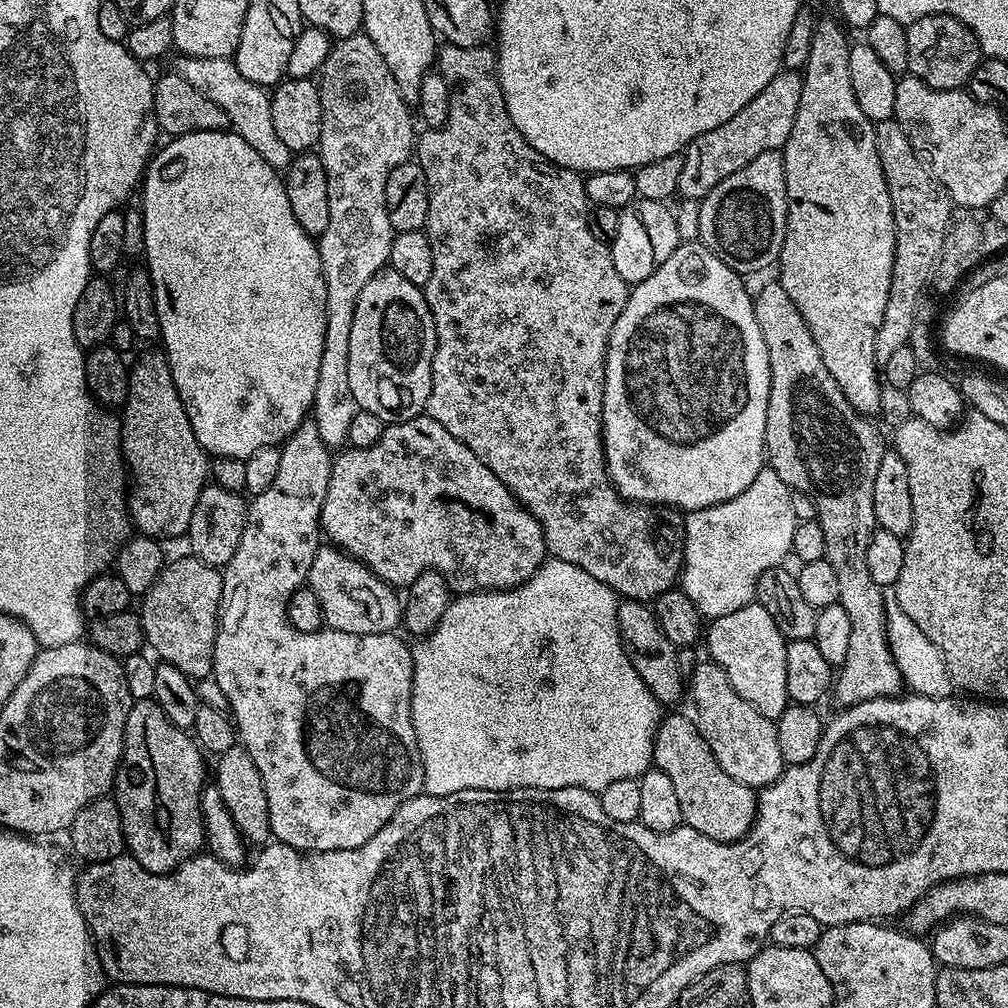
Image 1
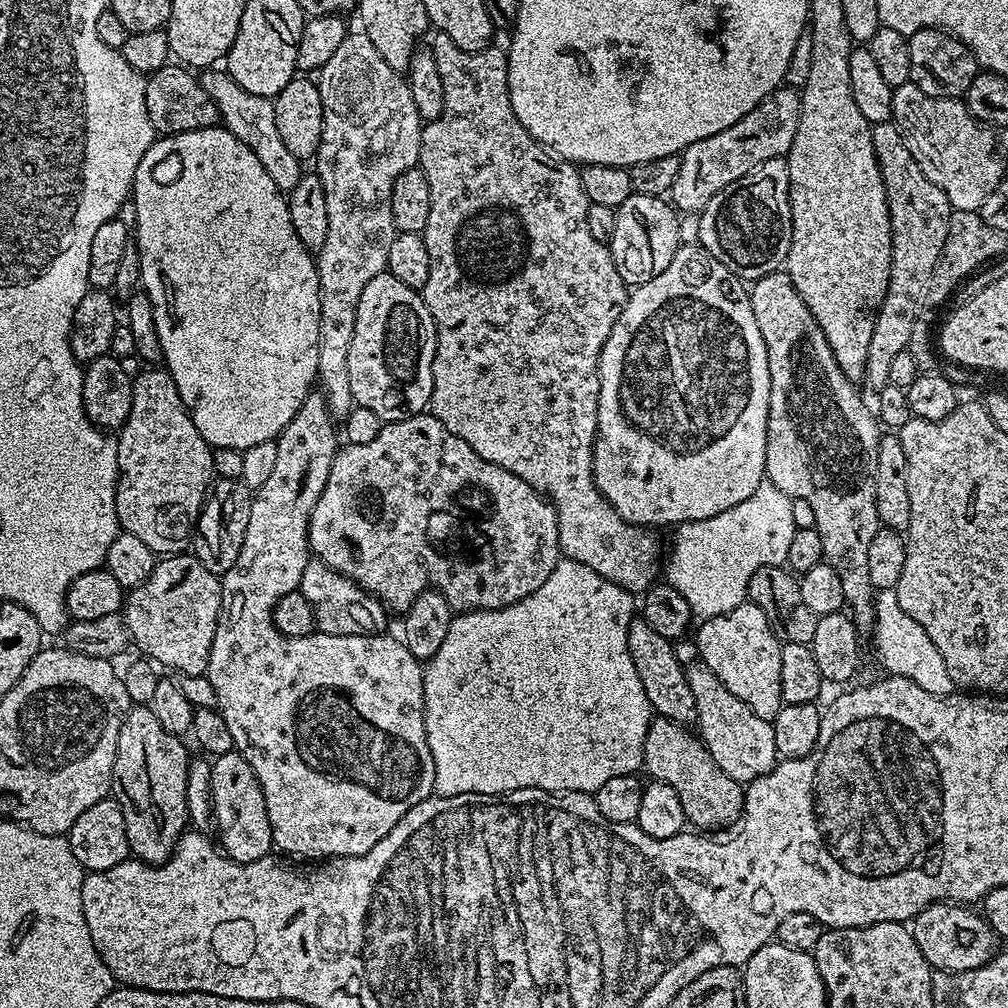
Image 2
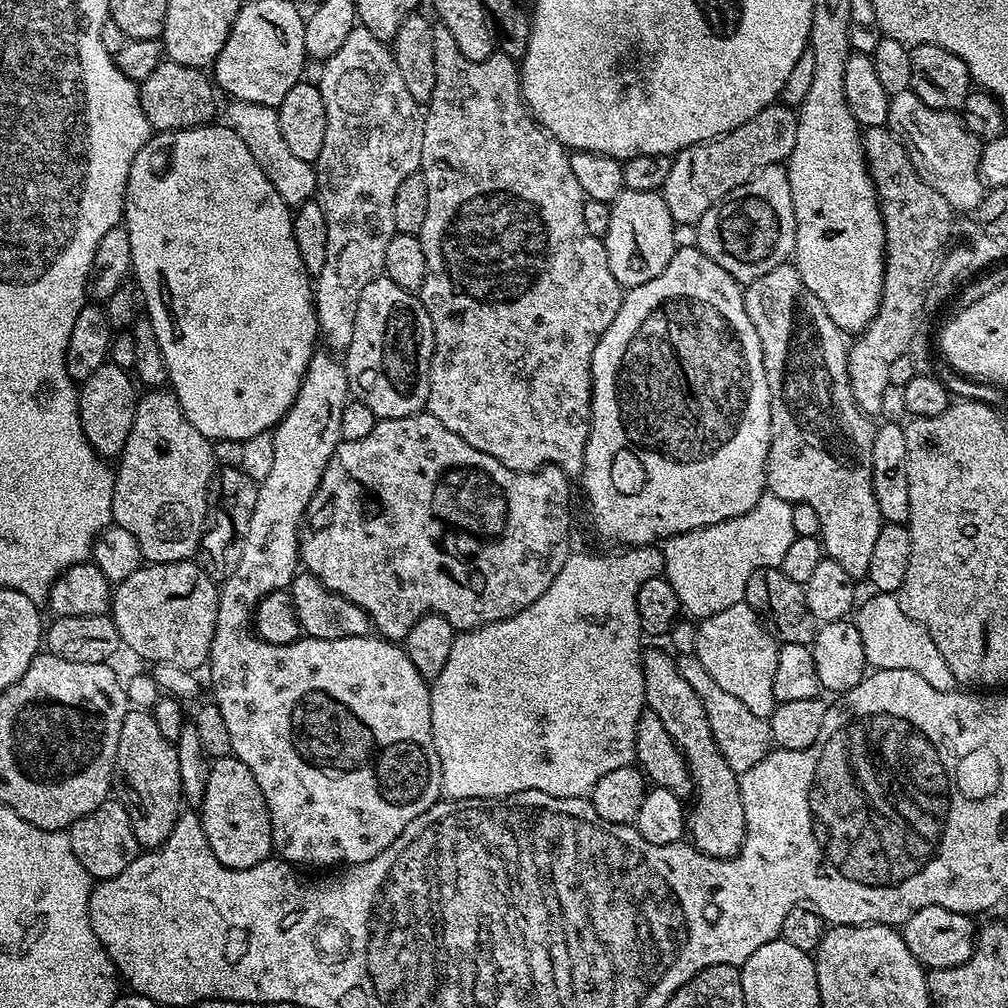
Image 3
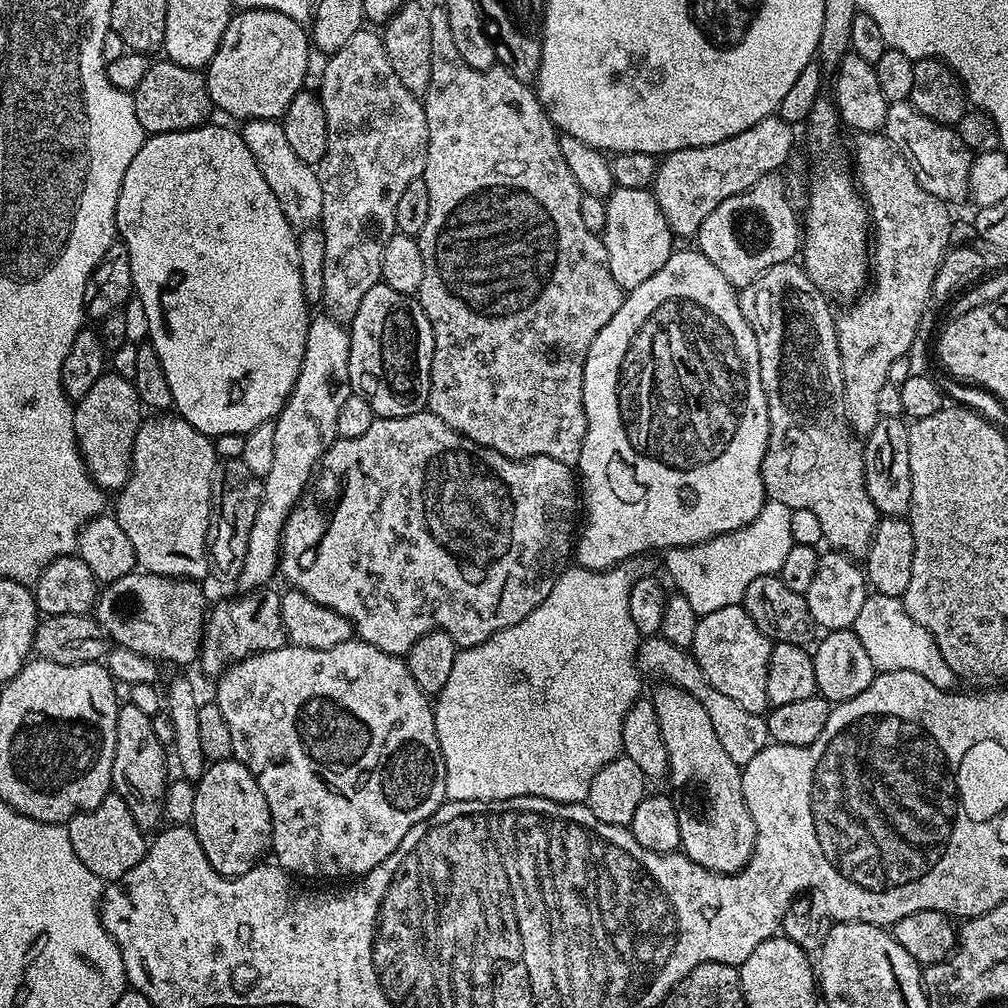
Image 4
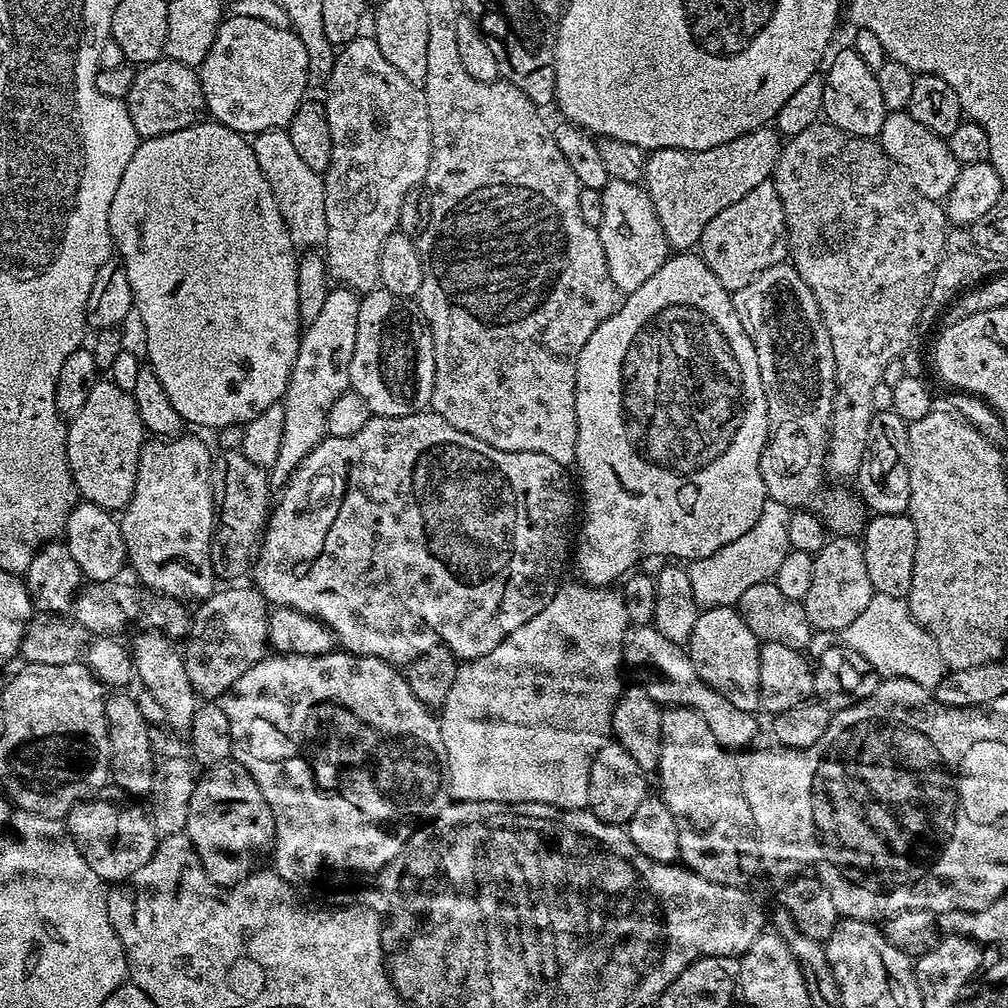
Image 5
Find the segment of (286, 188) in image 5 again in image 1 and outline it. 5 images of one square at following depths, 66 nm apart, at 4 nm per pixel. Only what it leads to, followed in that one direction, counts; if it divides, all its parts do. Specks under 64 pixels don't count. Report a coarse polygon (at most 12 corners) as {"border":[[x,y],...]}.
{"border":[[181,55],[194,90],[226,110],[231,131],[272,168],[294,153],[279,140],[263,84],[235,59]]}

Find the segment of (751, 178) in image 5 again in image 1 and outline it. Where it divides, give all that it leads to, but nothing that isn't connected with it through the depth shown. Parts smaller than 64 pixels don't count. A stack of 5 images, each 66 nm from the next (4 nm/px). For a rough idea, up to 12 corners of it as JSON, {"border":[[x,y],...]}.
{"border":[[781,70],[682,153],[679,195],[701,201],[794,130],[801,73]]}

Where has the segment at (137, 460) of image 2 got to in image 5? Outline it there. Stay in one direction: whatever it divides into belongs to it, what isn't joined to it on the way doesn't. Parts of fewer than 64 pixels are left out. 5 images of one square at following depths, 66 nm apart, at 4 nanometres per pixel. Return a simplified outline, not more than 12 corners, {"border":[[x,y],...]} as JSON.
{"border":[[152,438],[119,517],[145,589],[211,596],[212,452]]}

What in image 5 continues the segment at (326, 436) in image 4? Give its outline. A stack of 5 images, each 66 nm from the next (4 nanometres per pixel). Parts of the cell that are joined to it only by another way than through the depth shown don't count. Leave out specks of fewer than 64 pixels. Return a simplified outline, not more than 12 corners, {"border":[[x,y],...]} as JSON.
{"border":[[333,287],[304,329],[282,401],[273,485],[328,435],[350,388],[361,297]]}

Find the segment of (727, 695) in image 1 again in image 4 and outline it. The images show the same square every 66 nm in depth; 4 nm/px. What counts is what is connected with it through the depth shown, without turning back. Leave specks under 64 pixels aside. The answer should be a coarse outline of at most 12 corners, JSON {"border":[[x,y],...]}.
{"border":[[641,639],[636,666],[706,706],[726,754],[748,764],[767,719],[714,690],[689,649]]}

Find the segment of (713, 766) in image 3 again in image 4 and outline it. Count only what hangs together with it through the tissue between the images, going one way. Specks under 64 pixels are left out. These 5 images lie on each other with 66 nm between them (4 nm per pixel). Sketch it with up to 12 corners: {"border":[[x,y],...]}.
{"border":[[667,682],[650,696],[680,788],[680,848],[741,872],[756,827],[741,765],[706,706]]}

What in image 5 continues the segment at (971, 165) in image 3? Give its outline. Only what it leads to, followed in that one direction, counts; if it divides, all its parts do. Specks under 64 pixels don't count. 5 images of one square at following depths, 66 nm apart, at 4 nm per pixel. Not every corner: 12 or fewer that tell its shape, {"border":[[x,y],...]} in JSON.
{"border":[[888,113],[878,139],[923,196],[948,197],[962,166],[945,137]]}

